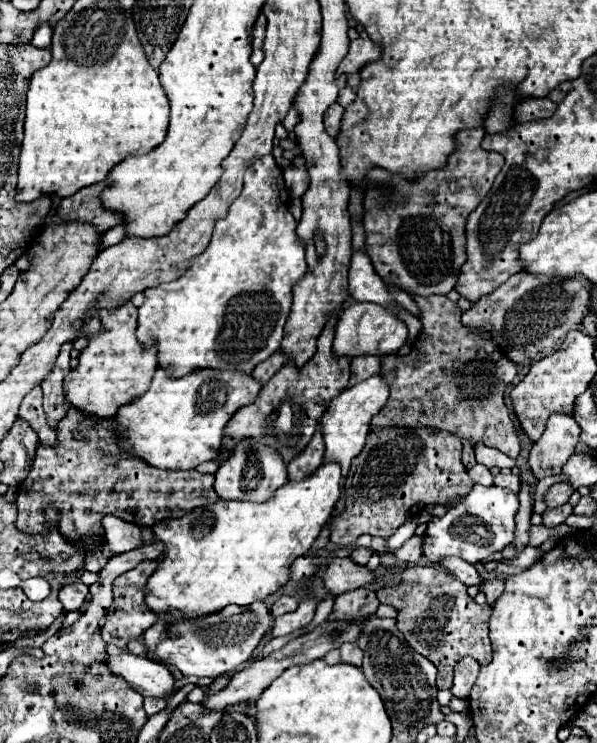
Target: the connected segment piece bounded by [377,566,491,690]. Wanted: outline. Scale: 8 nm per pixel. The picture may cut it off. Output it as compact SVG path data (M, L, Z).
M409 566L403 572L387 568L385 576L389 576L389 574L395 578L395 582L401 582L401 584L377 590L377 598L379 598L379 602L391 604L391 606L397 608L397 612L399 612L397 628L401 630L401 634L405 636L409 646L437 666L437 688L439 690L449 690L451 688L451 684L453 684L453 666L461 658L473 656L481 666L491 662L491 642L489 642L489 636L487 636L487 622L491 618L491 606L479 606L467 594L467 586L463 582L459 582L453 574L443 570L443 568Z

